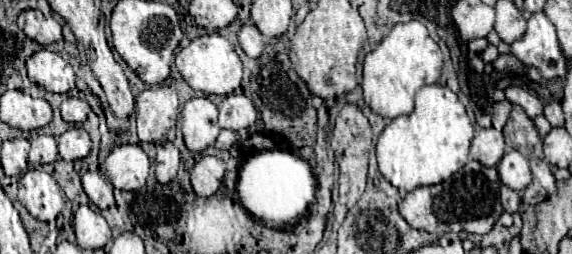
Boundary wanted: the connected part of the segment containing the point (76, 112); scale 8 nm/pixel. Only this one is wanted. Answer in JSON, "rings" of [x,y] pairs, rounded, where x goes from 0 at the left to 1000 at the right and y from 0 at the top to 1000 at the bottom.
{"rings":[[[114,386],[114,402],[107,409],[107,457],[114,480],[124,480],[124,488],[149,480],[156,441],[159,441],[159,417],[142,386]]]}

